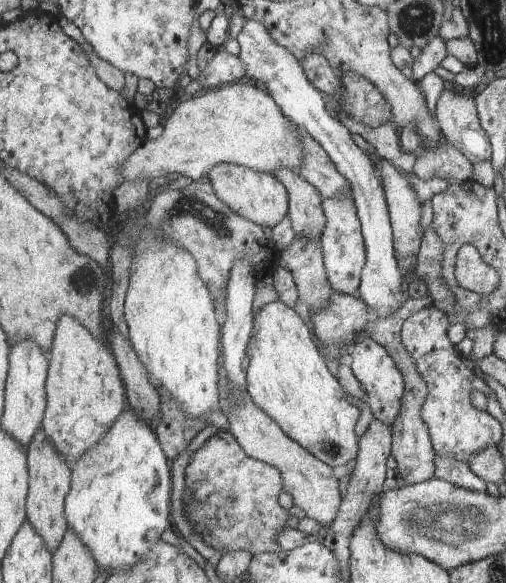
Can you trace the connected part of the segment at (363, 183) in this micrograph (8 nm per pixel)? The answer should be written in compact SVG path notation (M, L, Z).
M245 16L245 24L235 40L239 46L238 58L246 68L248 77L263 81L267 92L281 107L284 115L294 124L308 130L314 138L328 152L340 174L351 186L358 216L362 222L362 232L367 248L367 264L361 277L359 289L361 299L376 310L379 316L386 318L400 310L409 300L406 280L401 274L397 260L389 203L385 194L383 180L378 176L375 165L352 138L350 130L341 124L336 117L326 110L324 95L316 89L307 78L303 65L296 60L296 56L273 40L268 27L258 20L250 20Z

